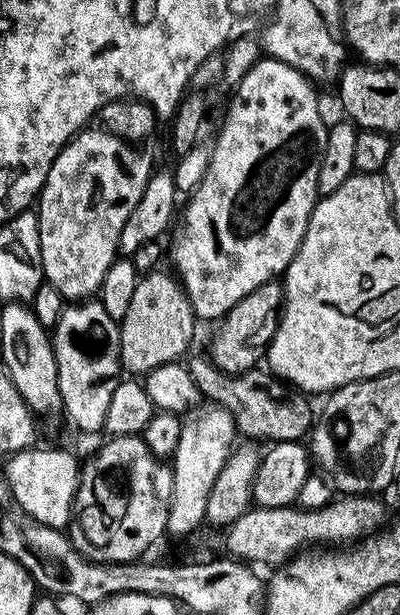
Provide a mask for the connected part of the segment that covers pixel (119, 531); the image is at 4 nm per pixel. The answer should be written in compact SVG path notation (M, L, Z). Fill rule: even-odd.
M143 435L114 436L105 441L88 461L83 461L74 515L70 521L70 539L73 548L87 560L95 560L98 564L131 564L139 561L143 557L140 555L168 529L170 498L174 490L172 470L148 449Z

